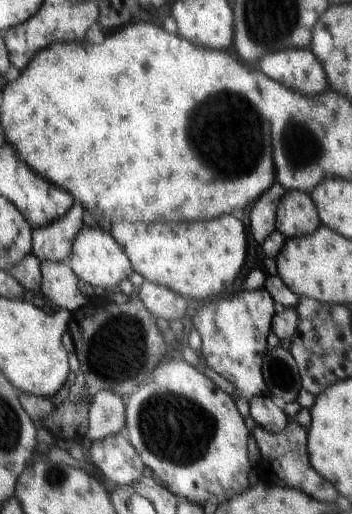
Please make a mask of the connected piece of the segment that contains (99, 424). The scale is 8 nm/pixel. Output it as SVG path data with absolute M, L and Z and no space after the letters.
M98 390L92 398L88 412L89 424L83 441L85 443L120 435L120 431L126 426L125 401L115 392Z

